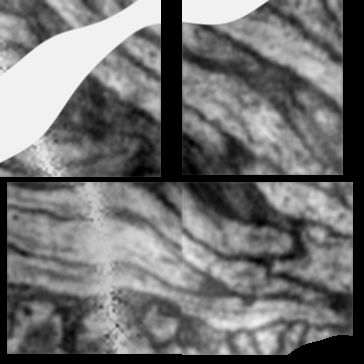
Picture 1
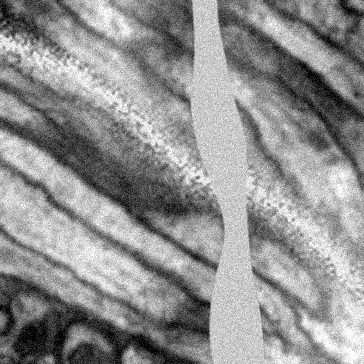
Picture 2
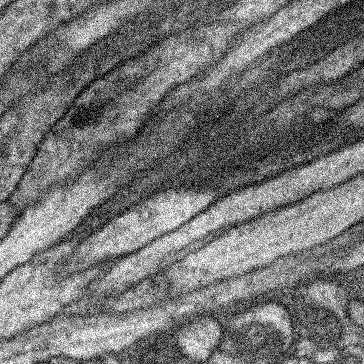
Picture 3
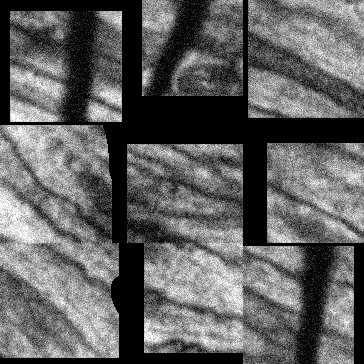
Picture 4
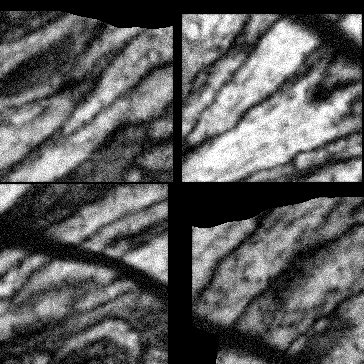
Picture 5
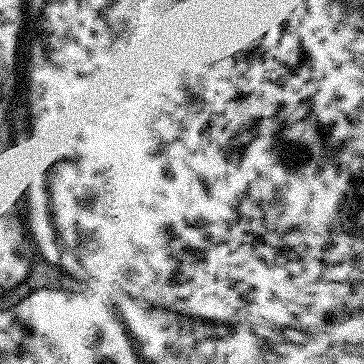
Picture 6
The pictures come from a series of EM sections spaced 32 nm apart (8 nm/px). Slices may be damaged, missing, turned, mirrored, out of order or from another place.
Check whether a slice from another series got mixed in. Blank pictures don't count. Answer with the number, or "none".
6

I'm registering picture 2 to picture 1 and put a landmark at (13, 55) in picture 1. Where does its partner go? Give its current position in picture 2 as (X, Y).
(92, 118)

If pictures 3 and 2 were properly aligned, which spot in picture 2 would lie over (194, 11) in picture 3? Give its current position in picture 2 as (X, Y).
(180, 29)

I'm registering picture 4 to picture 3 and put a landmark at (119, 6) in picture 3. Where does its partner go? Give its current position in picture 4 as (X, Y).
(315, 150)

